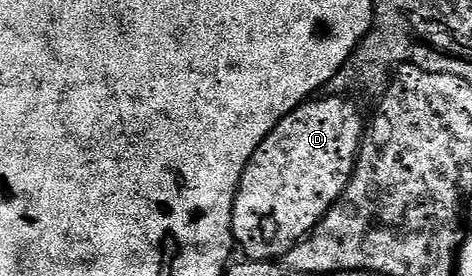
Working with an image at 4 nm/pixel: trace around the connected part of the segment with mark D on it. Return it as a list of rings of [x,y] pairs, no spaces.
[[[327,94],[324,100],[312,98],[279,121],[257,146],[253,158],[245,166],[233,206],[231,234],[236,245],[243,247],[242,255],[252,260],[275,260],[287,252],[319,224],[319,219],[339,200],[340,194],[355,173],[359,142],[365,131],[365,116],[353,101],[339,94]]]

